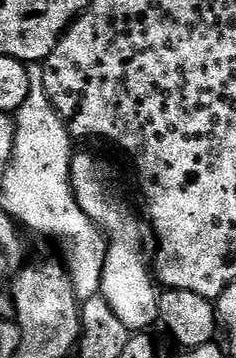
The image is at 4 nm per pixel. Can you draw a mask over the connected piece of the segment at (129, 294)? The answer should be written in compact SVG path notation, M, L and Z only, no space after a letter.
M76 152L71 159L71 188L77 197L81 211L100 227L113 225L108 230L108 247L105 269L102 271L102 298L120 318L130 332L141 333L148 330L159 319L160 290L154 279L149 259L143 249L143 229L134 213L109 193L109 181L100 163L89 153Z

